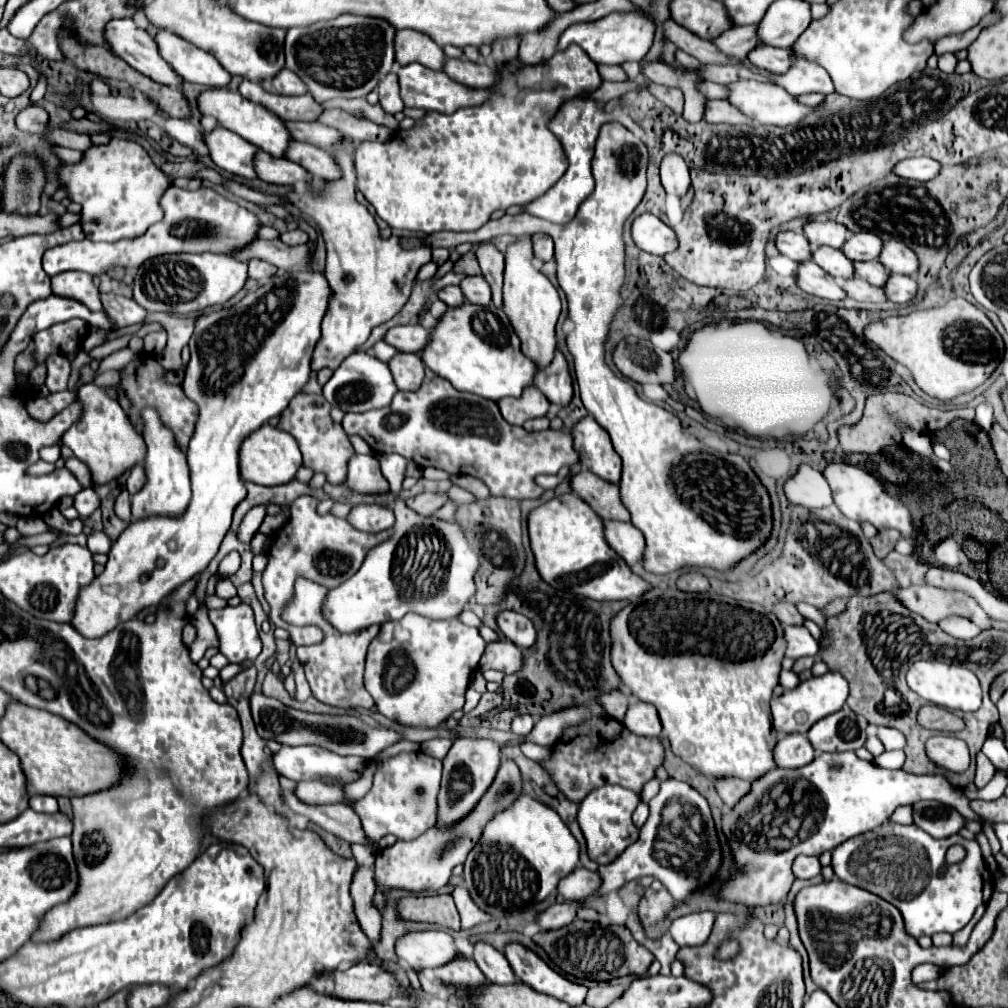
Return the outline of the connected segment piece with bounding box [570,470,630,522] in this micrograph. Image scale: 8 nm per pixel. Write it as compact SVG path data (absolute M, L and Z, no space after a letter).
M582 470L570 478L572 490L590 504L590 508L604 520L622 520L630 522L628 510L620 502L620 492L616 484L604 482L596 474Z

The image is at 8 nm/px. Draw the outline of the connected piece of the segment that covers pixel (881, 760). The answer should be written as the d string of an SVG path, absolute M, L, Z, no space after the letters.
M885 751L874 758L874 764L886 769L901 769L905 758L903 751Z

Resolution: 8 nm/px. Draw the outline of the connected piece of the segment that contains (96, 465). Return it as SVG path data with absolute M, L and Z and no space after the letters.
M82 384L78 398L84 406L84 416L64 432L62 444L66 444L74 452L74 456L88 466L92 484L102 486L120 478L126 470L130 470L130 466L142 462L146 456L146 444L144 438L128 422L122 406L114 402L102 386Z

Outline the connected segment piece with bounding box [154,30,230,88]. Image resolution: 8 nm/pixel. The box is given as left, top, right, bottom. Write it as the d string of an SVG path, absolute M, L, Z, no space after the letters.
M158 30L154 36L160 56L172 66L172 70L186 82L204 84L210 88L222 88L230 82L230 74L216 62L216 58L190 42L184 42L180 36Z

